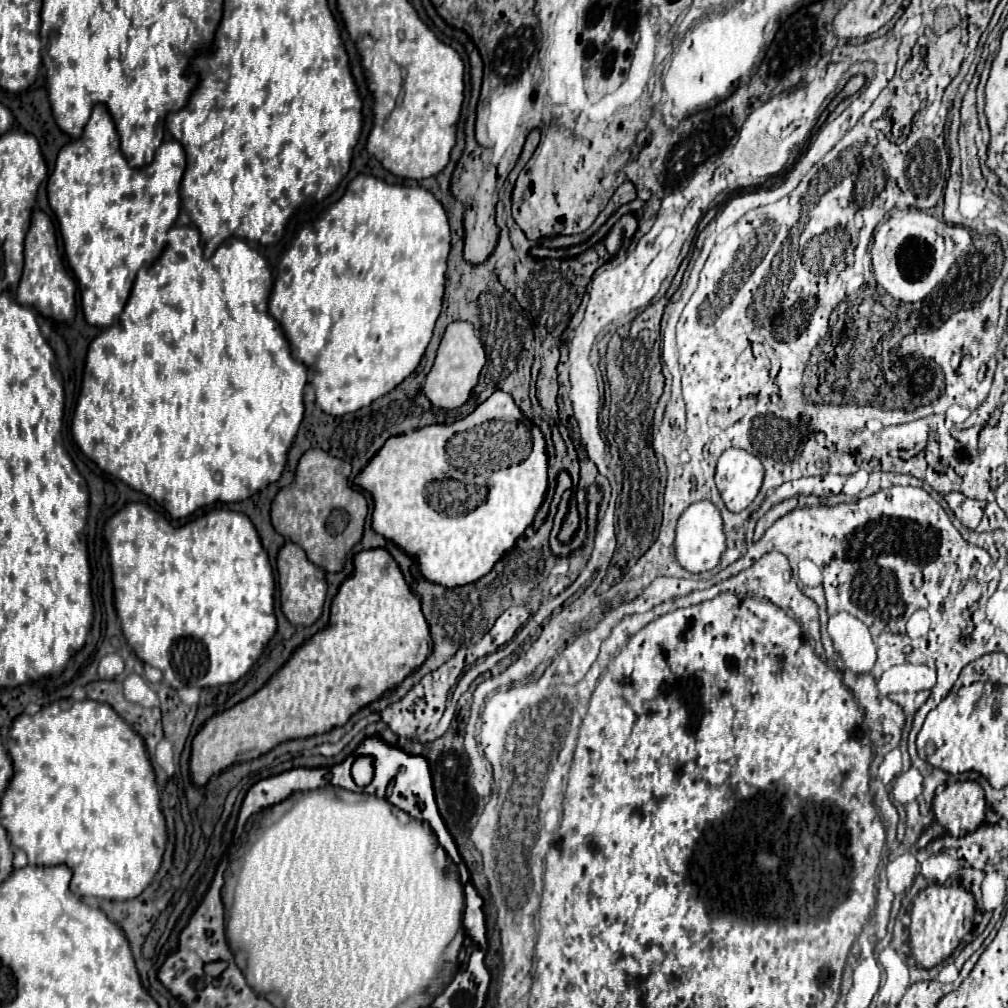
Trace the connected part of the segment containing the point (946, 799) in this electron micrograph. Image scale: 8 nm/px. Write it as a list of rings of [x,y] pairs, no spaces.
[[[955,782],[933,800],[937,824],[951,836],[975,832],[985,822],[987,802],[983,788],[977,782]]]

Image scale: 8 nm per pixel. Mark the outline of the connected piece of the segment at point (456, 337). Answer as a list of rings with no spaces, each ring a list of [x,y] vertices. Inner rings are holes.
[[[451,322],[439,344],[433,368],[425,378],[423,394],[437,408],[451,410],[451,408],[463,406],[471,398],[471,392],[479,382],[479,374],[481,374],[485,362],[487,362],[485,350],[483,350],[479,336],[473,330],[473,326],[469,322]]]

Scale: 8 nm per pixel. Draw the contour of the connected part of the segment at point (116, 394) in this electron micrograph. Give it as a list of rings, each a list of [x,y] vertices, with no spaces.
[[[195,226],[171,228],[169,244],[163,250],[161,258],[151,268],[143,268],[139,272],[121,318],[111,328],[107,328],[101,336],[97,336],[89,346],[85,374],[83,374],[83,388],[77,402],[79,416],[75,408],[73,426],[71,426],[73,438],[79,444],[81,452],[89,456],[103,472],[123,480],[131,488],[153,498],[175,520],[187,518],[195,510],[209,504],[217,504],[217,502],[229,504],[229,502],[247,500],[253,494],[257,494],[261,488],[277,482],[283,474],[289,448],[305,416],[303,396],[307,386],[307,366],[303,366],[293,358],[291,346],[281,326],[267,314],[267,302],[271,290],[273,290],[273,276],[266,259],[259,252],[255,252],[247,242],[239,238],[231,238],[227,244],[219,246],[211,258],[205,258],[199,240],[199,230]]]

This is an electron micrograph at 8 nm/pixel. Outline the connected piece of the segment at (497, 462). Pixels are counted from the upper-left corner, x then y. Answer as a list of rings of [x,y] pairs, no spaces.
[[[495,390],[483,404],[477,406],[477,410],[473,414],[469,414],[463,420],[457,420],[453,424],[433,424],[433,426],[425,426],[419,428],[411,434],[401,434],[401,436],[393,436],[389,438],[383,448],[379,450],[379,454],[375,454],[375,458],[367,464],[367,468],[355,478],[355,482],[371,492],[373,500],[375,500],[375,508],[373,508],[373,522],[371,528],[385,536],[387,540],[393,540],[397,546],[401,546],[407,554],[411,554],[411,558],[415,558],[415,562],[419,562],[419,568],[423,570],[423,576],[429,582],[447,586],[447,588],[455,588],[455,586],[465,586],[471,584],[475,580],[479,580],[481,576],[489,574],[493,570],[493,566],[501,560],[501,556],[513,548],[513,544],[523,536],[523,532],[533,524],[541,502],[547,494],[547,448],[545,448],[545,434],[541,432],[539,426],[535,426],[521,410],[519,406],[513,402],[511,394],[503,392],[503,390]]]

